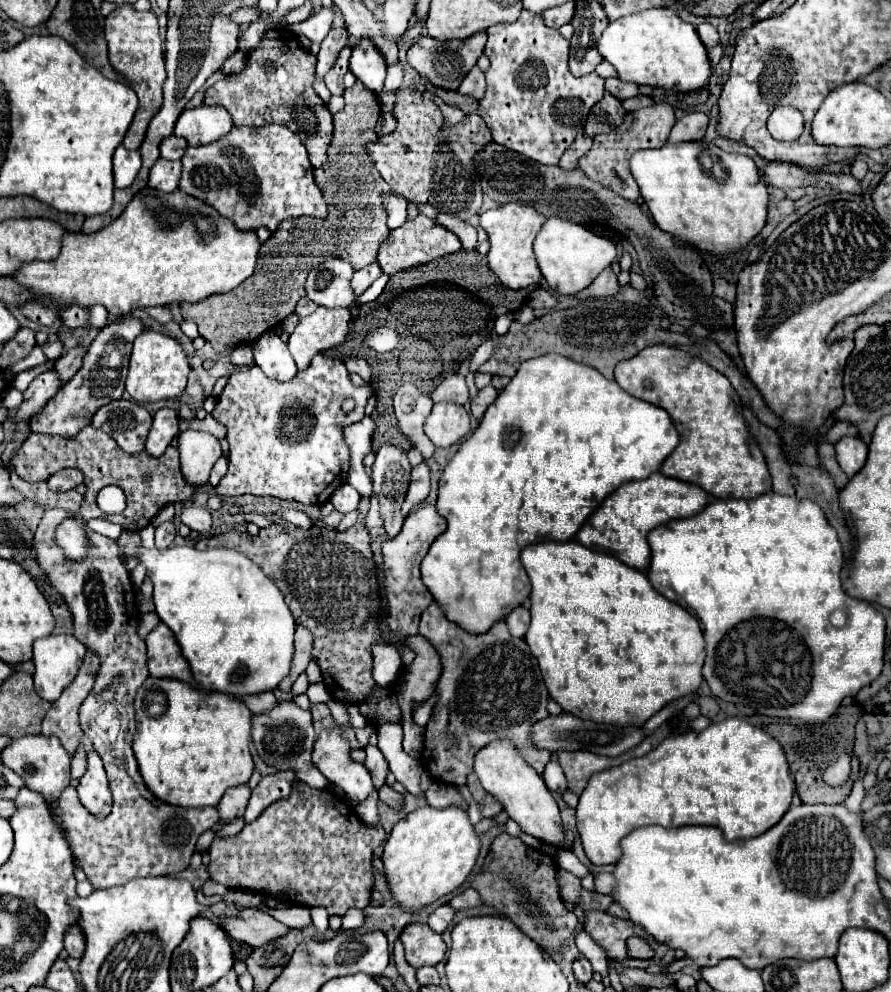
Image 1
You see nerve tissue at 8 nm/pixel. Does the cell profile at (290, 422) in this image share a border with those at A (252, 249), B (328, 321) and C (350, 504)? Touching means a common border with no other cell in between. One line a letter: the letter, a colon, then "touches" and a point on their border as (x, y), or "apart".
A: apart
B: touches (312, 358)
C: touches (336, 489)

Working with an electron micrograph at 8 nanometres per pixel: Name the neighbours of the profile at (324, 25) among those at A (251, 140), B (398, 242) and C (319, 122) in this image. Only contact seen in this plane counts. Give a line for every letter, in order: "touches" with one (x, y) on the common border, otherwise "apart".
A: apart
B: apart
C: touches (292, 31)

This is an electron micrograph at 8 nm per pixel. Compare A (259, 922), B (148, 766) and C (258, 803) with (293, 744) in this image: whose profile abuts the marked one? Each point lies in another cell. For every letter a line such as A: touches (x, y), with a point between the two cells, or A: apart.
A: apart
B: touches (250, 727)
C: touches (289, 770)

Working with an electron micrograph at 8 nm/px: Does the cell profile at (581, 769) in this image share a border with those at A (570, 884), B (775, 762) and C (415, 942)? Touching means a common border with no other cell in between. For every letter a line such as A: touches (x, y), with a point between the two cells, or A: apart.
A: apart
B: touches (592, 774)
C: apart

